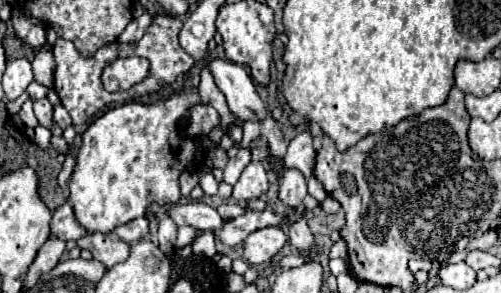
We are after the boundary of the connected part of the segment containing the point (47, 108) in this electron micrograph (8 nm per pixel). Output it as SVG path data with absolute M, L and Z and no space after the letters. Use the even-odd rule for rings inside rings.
M47 98L35 100L35 102L33 102L33 110L35 110L35 116L37 116L37 120L39 120L41 126L49 128L53 134L61 134L61 132L63 132L59 126L55 126L55 124L51 122L51 102L49 102Z

